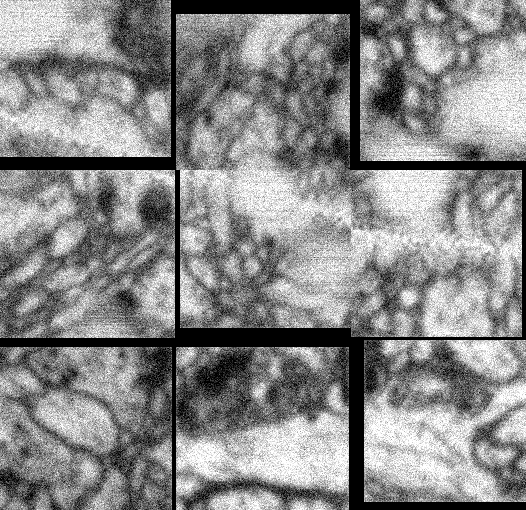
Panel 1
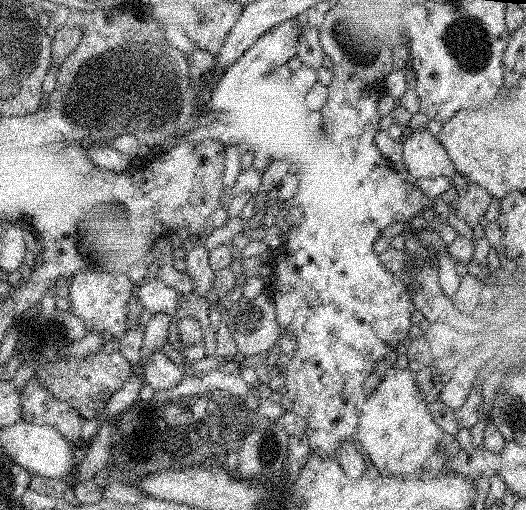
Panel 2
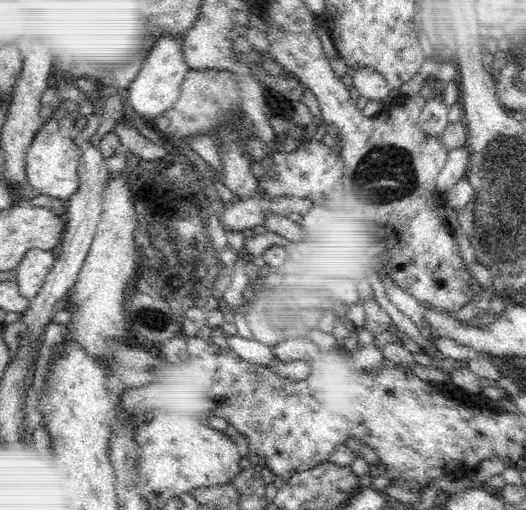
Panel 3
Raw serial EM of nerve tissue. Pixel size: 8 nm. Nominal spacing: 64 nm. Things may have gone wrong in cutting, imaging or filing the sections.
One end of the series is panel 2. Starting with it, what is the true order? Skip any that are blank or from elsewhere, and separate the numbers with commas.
2, 3, 1

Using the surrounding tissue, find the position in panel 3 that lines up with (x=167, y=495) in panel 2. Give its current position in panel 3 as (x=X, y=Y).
(x=104, y=218)

